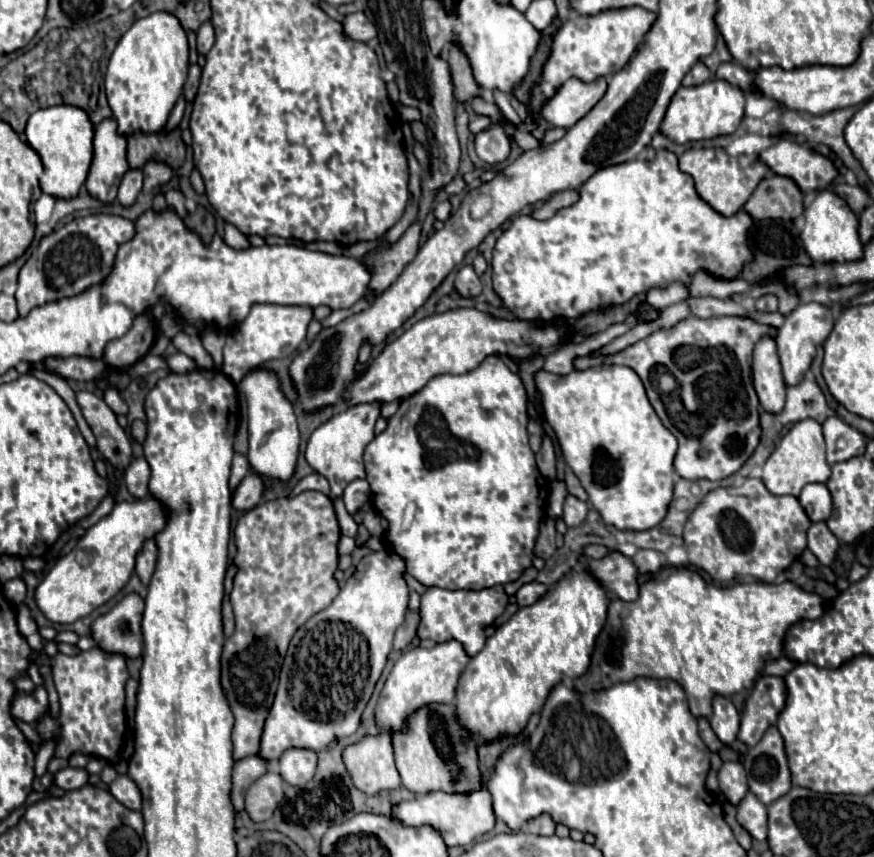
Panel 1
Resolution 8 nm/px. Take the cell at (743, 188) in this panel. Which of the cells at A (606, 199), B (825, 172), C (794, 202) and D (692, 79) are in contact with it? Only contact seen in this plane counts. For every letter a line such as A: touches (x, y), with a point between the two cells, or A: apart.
A: touches (699, 194)
B: touches (765, 163)
C: touches (755, 188)
D: apart

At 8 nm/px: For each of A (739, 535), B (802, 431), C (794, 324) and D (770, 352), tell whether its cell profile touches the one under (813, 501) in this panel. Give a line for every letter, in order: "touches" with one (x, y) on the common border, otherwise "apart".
A: touches (804, 510)
B: touches (810, 483)
C: apart
D: apart

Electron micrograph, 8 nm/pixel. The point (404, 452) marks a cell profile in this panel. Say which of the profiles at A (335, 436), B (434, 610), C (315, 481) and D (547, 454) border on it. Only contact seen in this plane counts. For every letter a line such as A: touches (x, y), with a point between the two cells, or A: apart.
A: touches (363, 458)
B: touches (465, 590)
C: apart
D: touches (538, 469)

